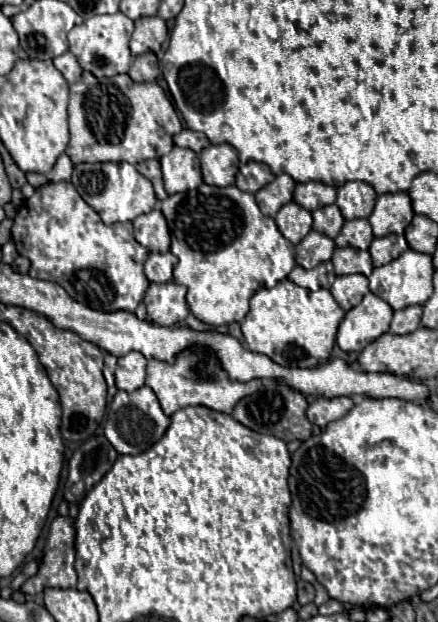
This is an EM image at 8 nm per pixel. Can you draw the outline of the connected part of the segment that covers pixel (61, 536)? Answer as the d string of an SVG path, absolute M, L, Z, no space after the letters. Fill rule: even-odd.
M55 517L49 527L45 555L39 571L23 585L23 593L35 595L47 587L69 589L77 585L75 575L75 521L71 517Z

